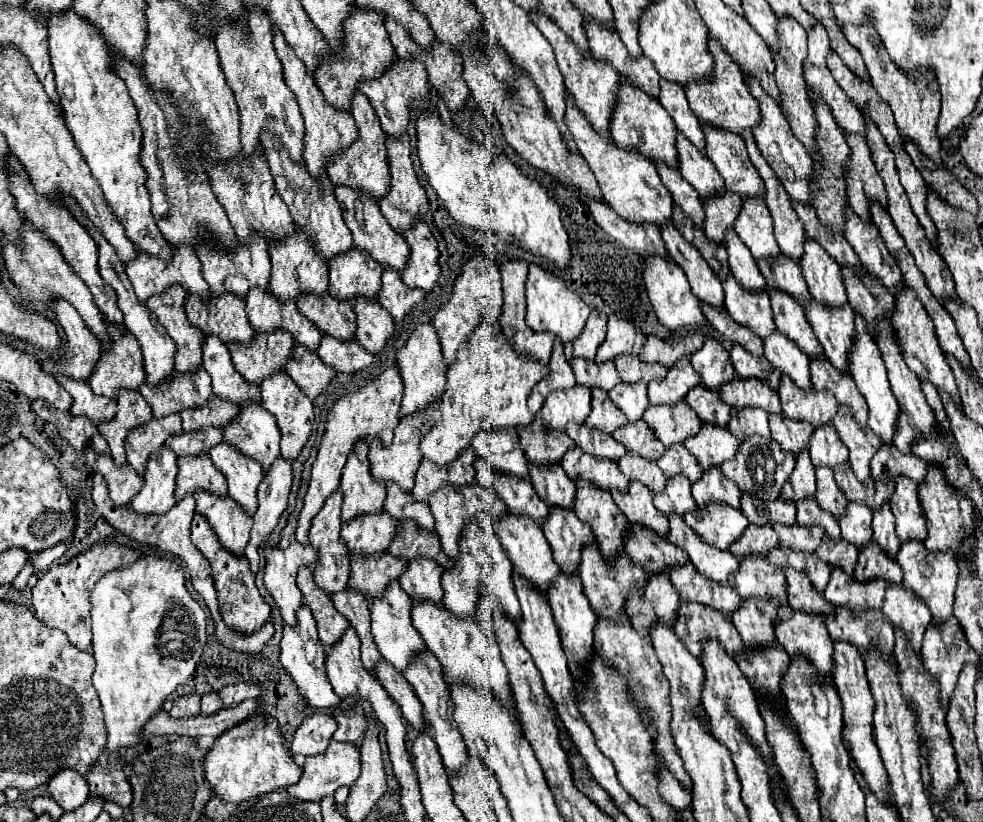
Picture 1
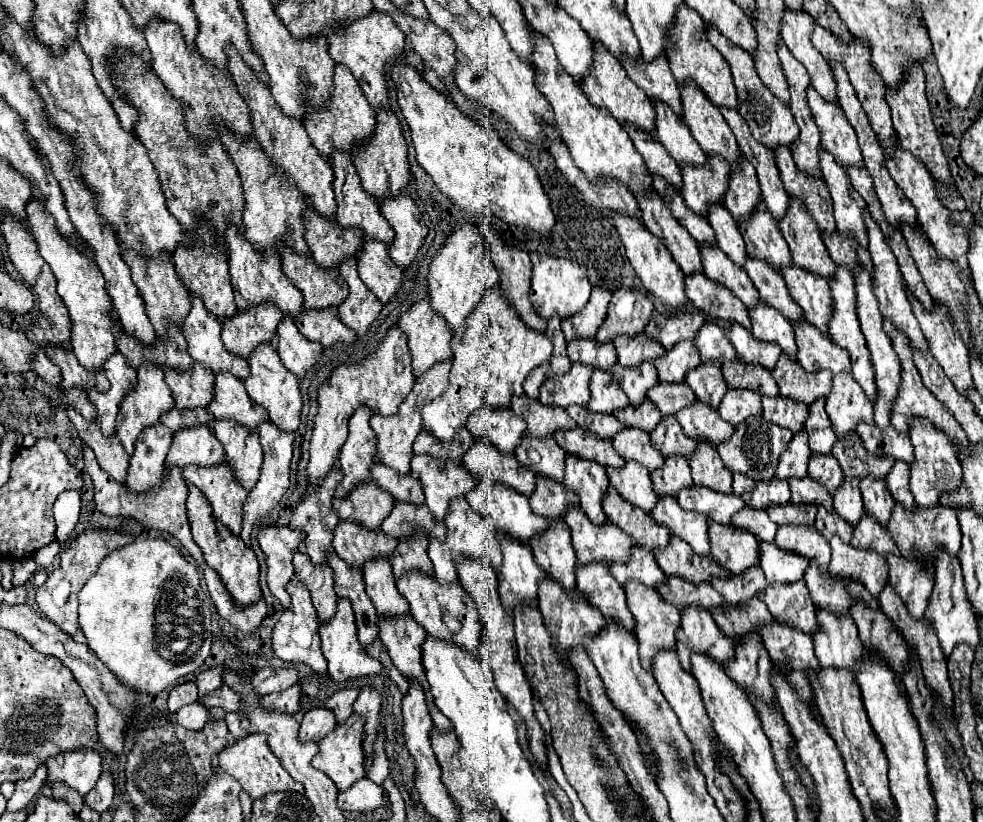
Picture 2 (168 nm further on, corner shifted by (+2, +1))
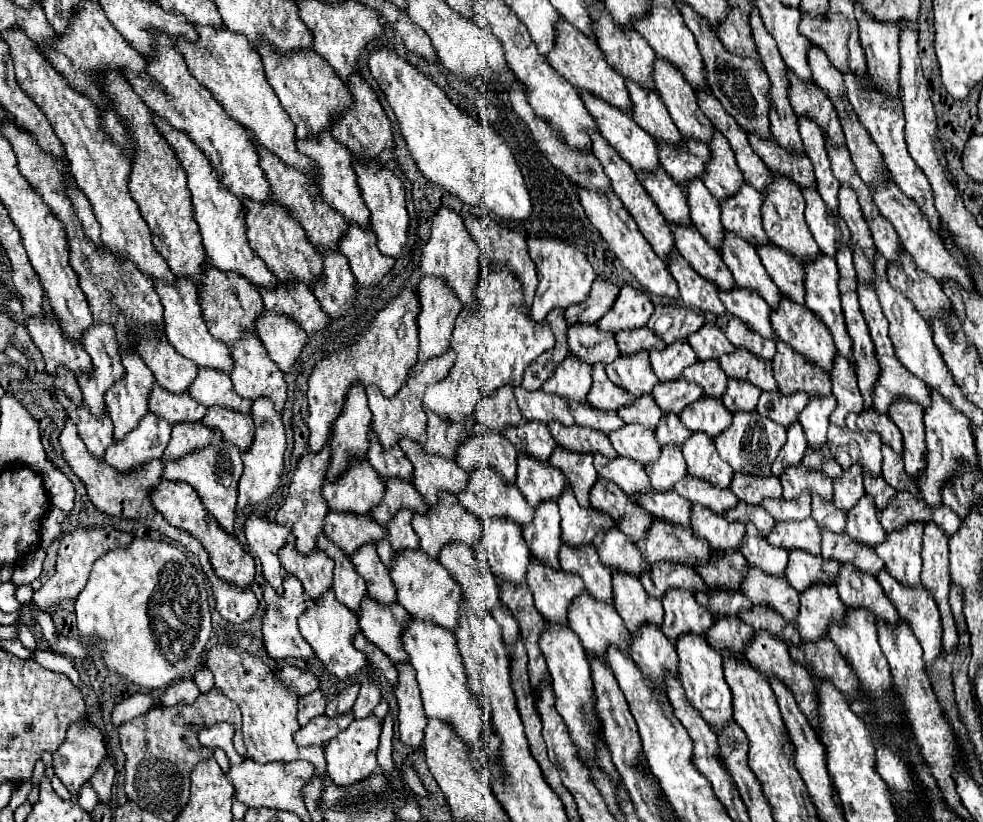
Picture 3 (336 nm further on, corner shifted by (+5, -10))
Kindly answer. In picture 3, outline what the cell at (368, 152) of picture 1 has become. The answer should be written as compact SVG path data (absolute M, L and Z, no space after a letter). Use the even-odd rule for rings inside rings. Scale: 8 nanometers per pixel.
M257 48L263 60L265 78L277 94L283 110L289 114L297 128L297 138L309 138L329 128L333 118L337 118L351 102L351 94L341 78L335 76L333 68L325 64L315 50L309 52L293 52L293 56L281 56L281 52L273 52L273 48Z

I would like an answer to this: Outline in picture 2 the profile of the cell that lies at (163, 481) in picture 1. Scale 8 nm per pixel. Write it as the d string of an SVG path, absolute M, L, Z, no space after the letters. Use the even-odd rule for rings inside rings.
M162 423L140 433L126 477L126 485L132 493L150 493L150 489L158 489L158 485L164 483L164 459L170 445L172 433Z

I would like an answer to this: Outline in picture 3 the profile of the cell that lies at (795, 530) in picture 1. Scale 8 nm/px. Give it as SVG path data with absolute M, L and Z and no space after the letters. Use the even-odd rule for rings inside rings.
M803 492L797 500L763 500L763 508L775 520L803 520L811 514L811 496Z

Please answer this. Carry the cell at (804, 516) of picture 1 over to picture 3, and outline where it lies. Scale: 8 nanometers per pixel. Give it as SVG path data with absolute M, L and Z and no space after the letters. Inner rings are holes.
M797 464L793 468L785 468L785 472L779 476L783 486L785 500L797 498L801 492L817 492L825 500L833 498L833 480L827 476L821 476L821 472L809 472L803 464Z

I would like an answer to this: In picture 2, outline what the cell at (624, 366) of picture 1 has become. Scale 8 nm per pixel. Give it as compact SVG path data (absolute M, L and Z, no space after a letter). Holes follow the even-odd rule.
M644 335L634 337L634 339L616 337L616 341L612 341L612 343L618 351L618 363L622 367L636 367L644 361L654 361L666 353L662 345L646 339Z

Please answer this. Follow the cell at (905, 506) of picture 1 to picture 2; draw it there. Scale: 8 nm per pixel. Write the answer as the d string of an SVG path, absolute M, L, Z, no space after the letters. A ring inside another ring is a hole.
M896 461L892 471L886 477L886 485L888 485L888 491L892 493L894 501L898 505L902 505L904 509L912 511L914 499L912 499L912 493L908 489L908 477L910 477L910 467L904 461Z

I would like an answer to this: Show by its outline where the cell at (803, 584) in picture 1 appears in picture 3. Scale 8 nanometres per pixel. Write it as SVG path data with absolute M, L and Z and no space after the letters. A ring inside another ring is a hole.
M753 524L745 526L745 540L741 540L741 552L749 560L751 566L761 568L765 574L783 576L787 566L789 552L785 548L771 546L759 532L755 532Z

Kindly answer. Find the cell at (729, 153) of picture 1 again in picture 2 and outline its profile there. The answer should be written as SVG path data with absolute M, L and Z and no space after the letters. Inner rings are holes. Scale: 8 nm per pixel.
M696 85L680 87L682 105L684 105L684 123L690 127L694 139L700 143L702 151L720 153L732 167L742 159L740 147L720 109L712 105Z

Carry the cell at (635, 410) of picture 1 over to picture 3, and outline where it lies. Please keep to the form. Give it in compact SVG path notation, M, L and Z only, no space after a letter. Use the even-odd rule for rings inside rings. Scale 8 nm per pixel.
M637 352L637 356L619 356L613 364L607 366L607 376L631 392L635 398L649 394L659 382L653 368L649 368L649 354Z

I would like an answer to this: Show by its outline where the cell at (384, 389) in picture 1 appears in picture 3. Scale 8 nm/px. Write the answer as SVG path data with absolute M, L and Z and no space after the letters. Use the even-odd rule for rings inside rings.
M417 268L411 272L409 280L403 284L401 292L391 298L373 318L369 328L365 328L363 334L355 338L355 342L339 352L329 354L321 362L315 364L311 376L309 376L309 388L307 388L307 398L309 398L309 450L319 452L329 438L331 438L331 422L341 414L345 396L351 388L351 384L361 382L363 386L375 384L381 388L385 396L397 394L397 388L401 388L407 380L409 368L417 360L417 284L421 282L423 272Z

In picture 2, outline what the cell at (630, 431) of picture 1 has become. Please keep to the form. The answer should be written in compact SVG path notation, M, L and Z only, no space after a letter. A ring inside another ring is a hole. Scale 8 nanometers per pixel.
M644 399L644 403L640 407L624 407L618 409L614 413L614 417L624 423L624 427L634 427L634 429L644 429L646 433L650 433L652 429L656 429L656 425L660 423L662 415L660 411L652 405L652 401Z

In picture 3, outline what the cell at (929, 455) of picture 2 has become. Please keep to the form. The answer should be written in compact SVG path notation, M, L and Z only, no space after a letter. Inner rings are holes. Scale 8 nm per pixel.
M897 400L889 408L889 416L903 434L903 462L909 476L917 480L919 472L925 468L925 426L923 426L923 408L913 400Z

